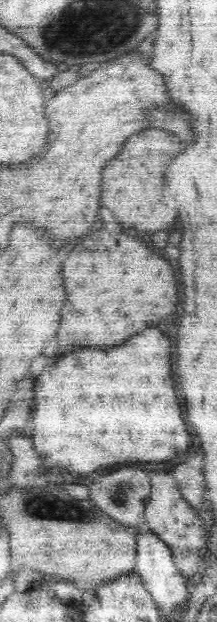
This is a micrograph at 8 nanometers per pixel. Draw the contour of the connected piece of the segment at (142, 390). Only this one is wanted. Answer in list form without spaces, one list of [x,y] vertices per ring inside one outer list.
[[[146,328],[122,346],[108,350],[76,350],[46,366],[34,386],[36,408],[30,425],[34,449],[70,472],[90,472],[116,460],[164,460],[186,452],[192,434],[182,420],[182,408],[172,382],[170,344],[168,336],[158,328]]]

